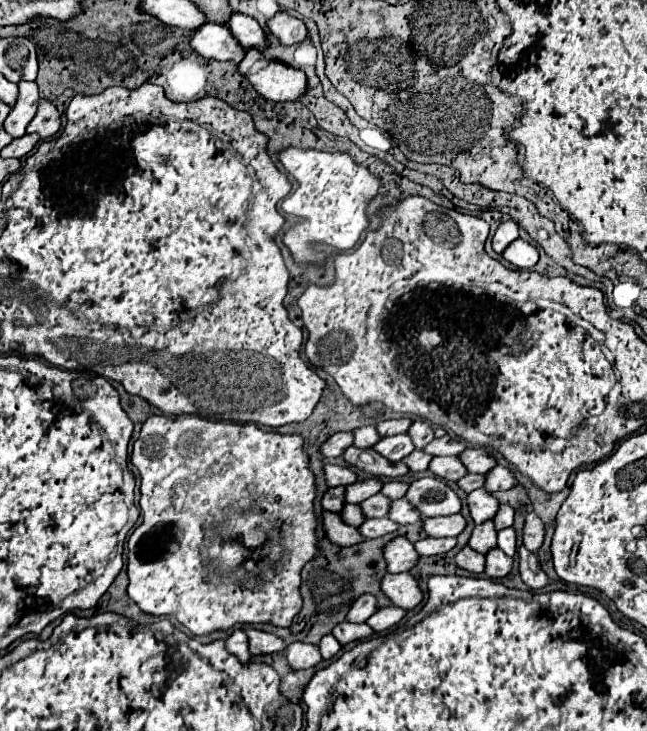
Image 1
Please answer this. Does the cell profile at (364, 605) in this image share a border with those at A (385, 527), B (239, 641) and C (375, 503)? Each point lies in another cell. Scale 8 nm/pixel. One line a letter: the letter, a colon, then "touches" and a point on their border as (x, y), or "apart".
A: apart
B: apart
C: apart

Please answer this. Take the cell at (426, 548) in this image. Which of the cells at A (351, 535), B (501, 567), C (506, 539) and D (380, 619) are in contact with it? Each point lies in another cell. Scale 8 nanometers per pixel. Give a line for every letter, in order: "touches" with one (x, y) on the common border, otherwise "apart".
A: apart
B: apart
C: apart
D: apart

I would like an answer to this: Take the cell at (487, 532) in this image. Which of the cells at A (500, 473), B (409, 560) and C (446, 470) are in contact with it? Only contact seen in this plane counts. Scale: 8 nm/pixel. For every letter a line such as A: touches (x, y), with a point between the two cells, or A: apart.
A: apart
B: apart
C: apart

